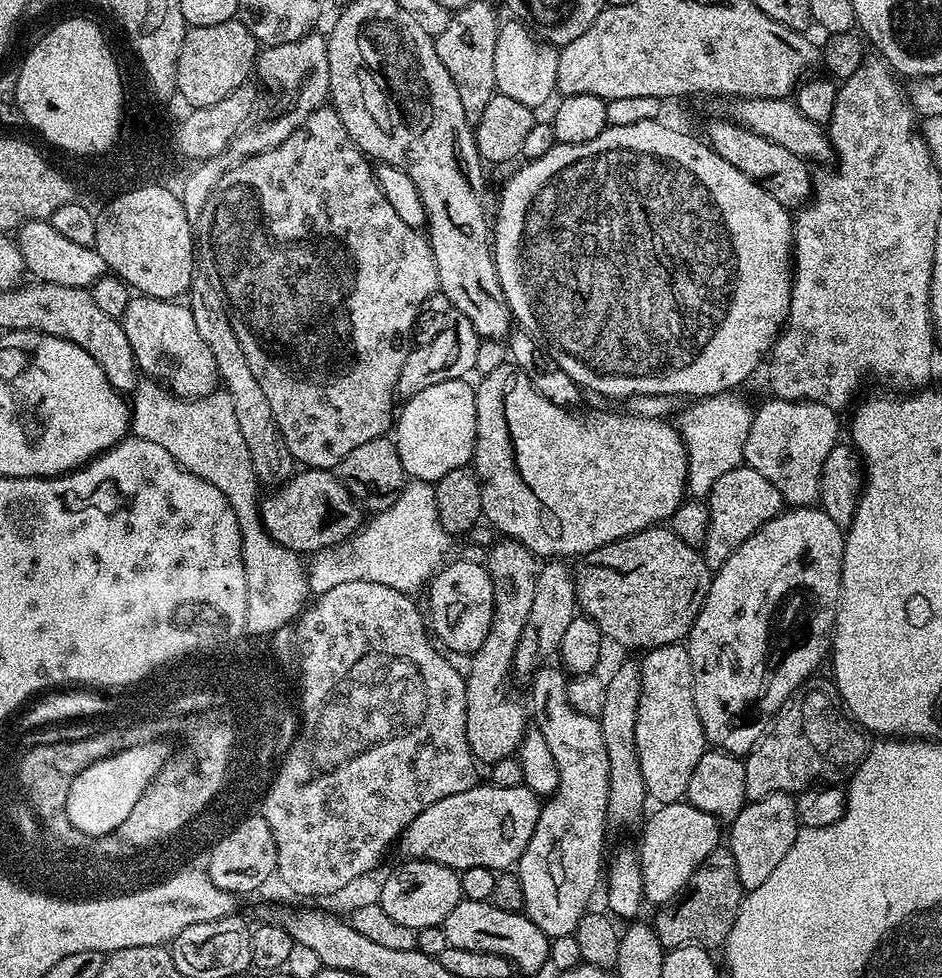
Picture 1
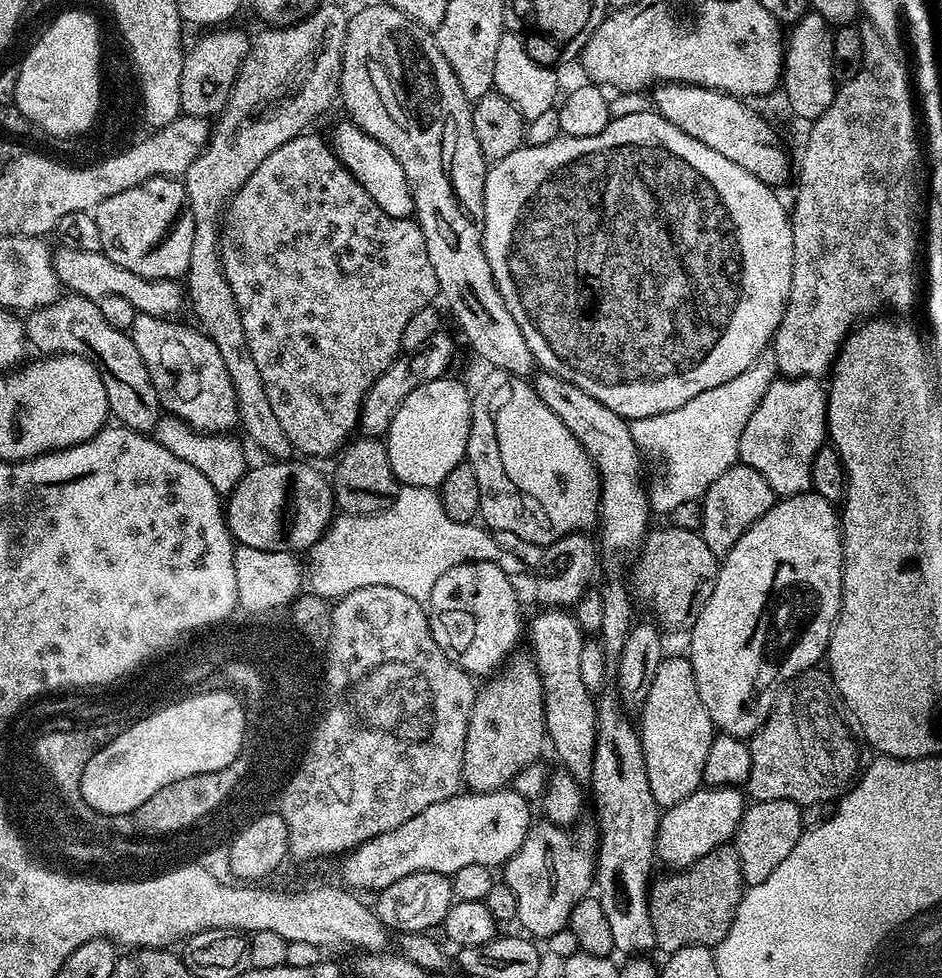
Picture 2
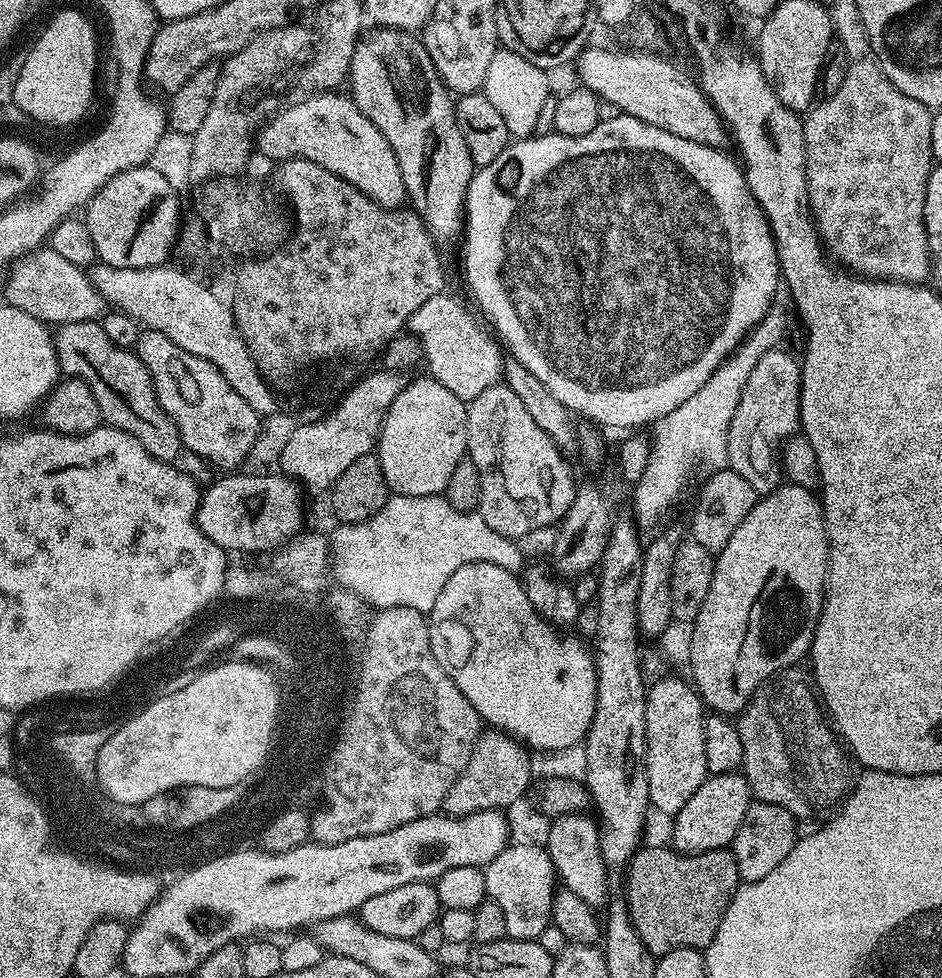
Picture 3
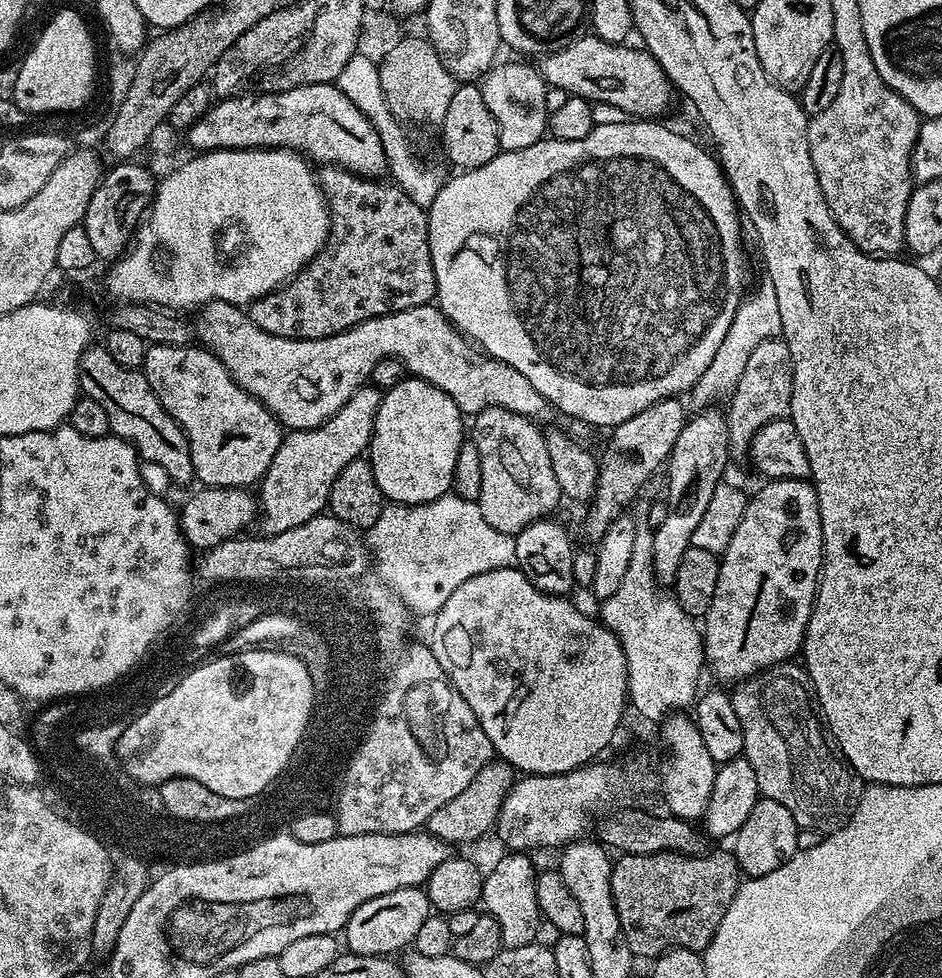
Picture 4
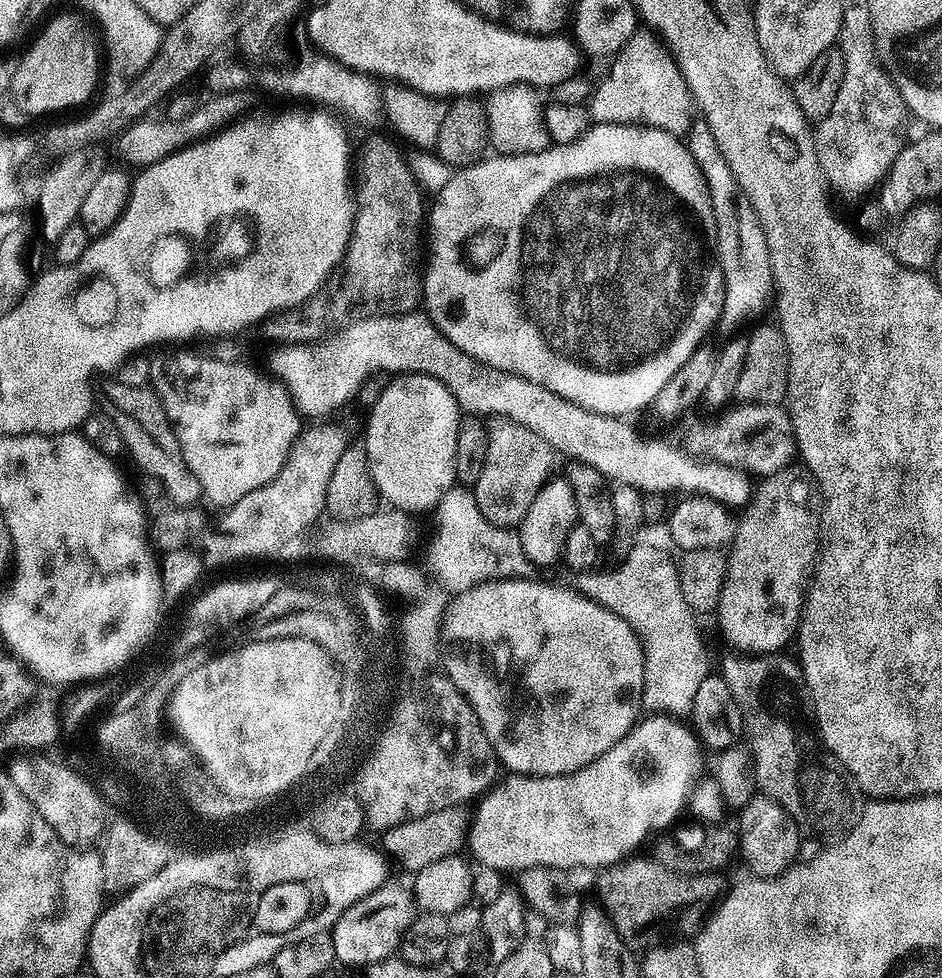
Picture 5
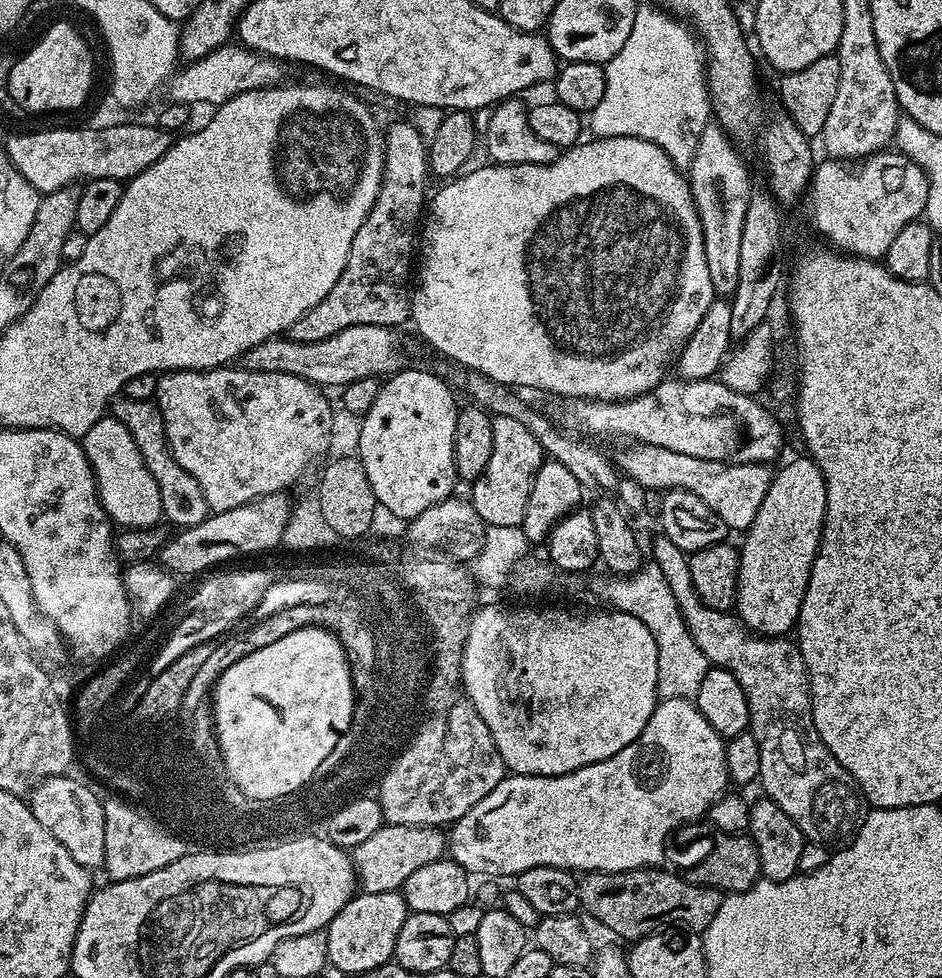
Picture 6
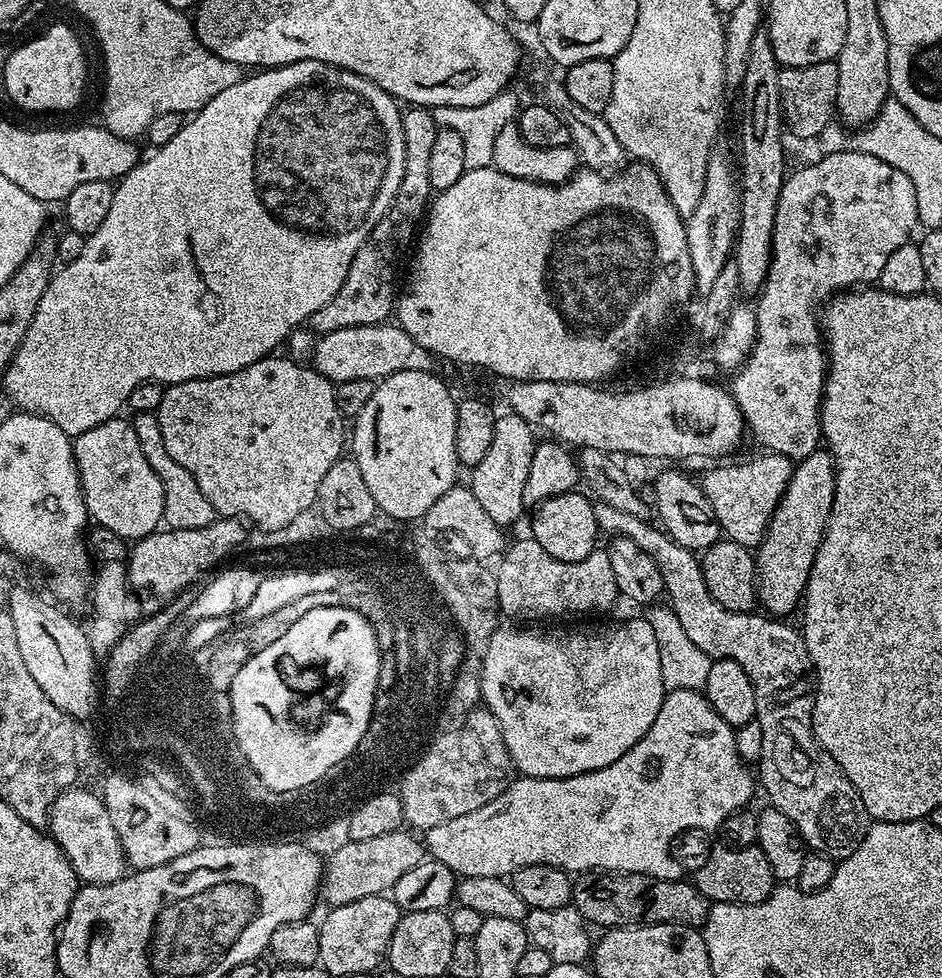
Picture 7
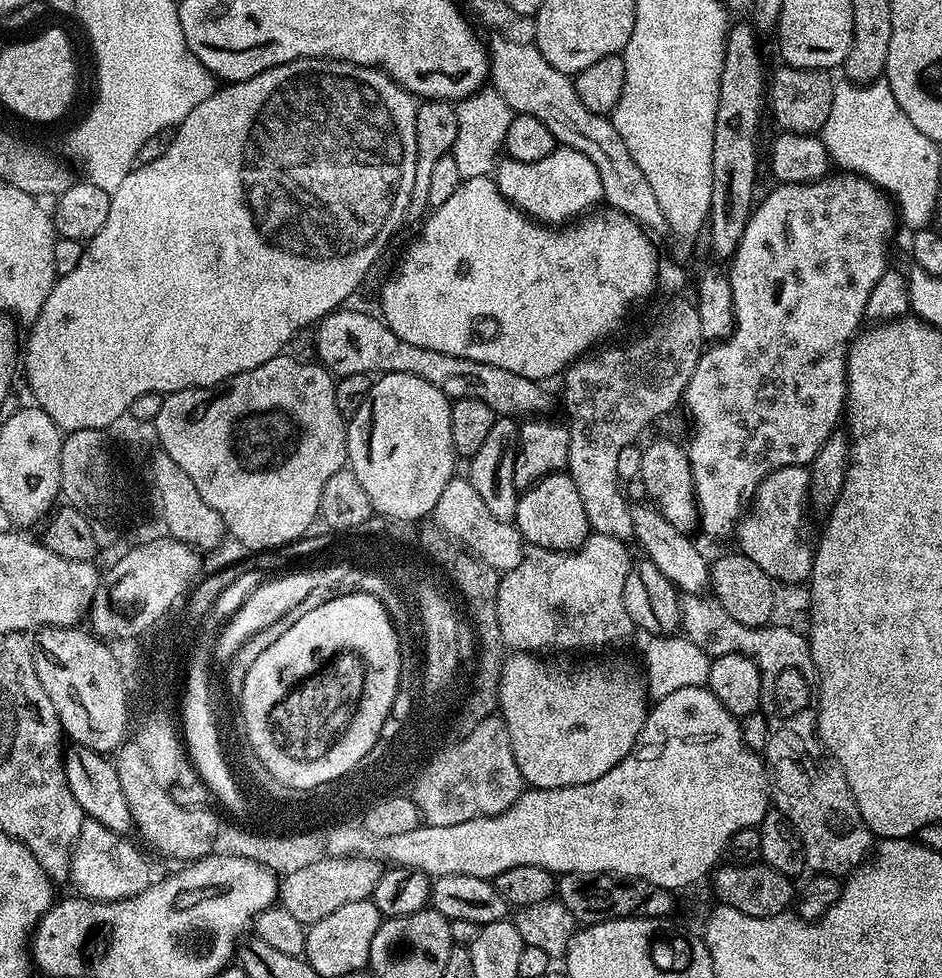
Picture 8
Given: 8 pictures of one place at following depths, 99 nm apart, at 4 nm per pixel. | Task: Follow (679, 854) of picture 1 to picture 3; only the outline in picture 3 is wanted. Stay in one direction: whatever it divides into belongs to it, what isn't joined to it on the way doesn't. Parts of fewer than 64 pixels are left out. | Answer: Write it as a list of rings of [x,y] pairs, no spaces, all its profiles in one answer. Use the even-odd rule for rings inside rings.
[[[737,770],[709,775],[707,780],[698,786],[694,792],[694,798],[678,810],[672,824],[671,847],[678,852],[705,852],[706,850],[718,850],[728,848],[732,839],[738,834],[738,826],[742,826],[742,818],[746,818],[746,810],[754,803],[752,787],[743,771]]]

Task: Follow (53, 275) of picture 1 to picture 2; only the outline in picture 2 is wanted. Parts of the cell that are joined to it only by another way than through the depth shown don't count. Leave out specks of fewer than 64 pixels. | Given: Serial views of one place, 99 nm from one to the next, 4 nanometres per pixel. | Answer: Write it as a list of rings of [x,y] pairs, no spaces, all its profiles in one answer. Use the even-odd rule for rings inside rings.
[[[60,246],[53,251],[52,265],[61,285],[69,293],[85,296],[87,300],[98,302],[106,298],[106,294],[118,294],[119,297],[131,302],[137,313],[145,312],[151,316],[165,318],[179,317],[179,312],[186,308],[186,292],[177,281],[147,280],[138,274],[130,274],[130,270],[118,266],[118,262],[110,262],[110,258],[106,258],[106,254],[101,251],[87,252]]]

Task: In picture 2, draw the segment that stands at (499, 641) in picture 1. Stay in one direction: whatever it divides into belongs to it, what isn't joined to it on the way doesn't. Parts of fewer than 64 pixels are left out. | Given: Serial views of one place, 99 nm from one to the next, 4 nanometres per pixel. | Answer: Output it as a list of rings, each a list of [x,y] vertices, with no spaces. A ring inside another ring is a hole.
[[[512,663],[479,685],[472,702],[470,718],[466,726],[466,746],[462,754],[462,784],[470,792],[498,792],[507,789],[518,770],[537,763],[540,751],[546,748],[544,730],[544,691],[541,680],[533,671]]]

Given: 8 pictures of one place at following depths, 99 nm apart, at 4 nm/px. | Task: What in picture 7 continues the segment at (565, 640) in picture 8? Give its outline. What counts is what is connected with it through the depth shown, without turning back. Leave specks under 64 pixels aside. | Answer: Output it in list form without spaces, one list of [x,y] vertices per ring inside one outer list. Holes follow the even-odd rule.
[[[531,538],[516,540],[503,549],[498,563],[495,565],[496,573],[496,603],[499,611],[508,616],[517,616],[520,622],[540,622],[548,620],[551,616],[584,616],[587,612],[604,612],[615,600],[618,600],[614,570],[610,567],[610,558],[607,551],[597,550],[591,552],[582,562],[558,562],[550,558],[542,546]]]

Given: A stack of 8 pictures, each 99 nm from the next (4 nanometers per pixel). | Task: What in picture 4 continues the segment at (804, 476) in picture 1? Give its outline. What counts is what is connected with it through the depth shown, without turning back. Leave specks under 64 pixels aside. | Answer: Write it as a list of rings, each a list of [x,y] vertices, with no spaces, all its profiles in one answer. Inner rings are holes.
[[[782,338],[758,342],[758,346],[754,346],[754,351],[746,361],[742,378],[738,378],[738,386],[726,404],[728,446],[731,455],[743,457],[752,444],[754,434],[758,434],[758,430],[766,426],[766,422],[785,419],[790,413],[791,397],[792,363],[786,342]]]

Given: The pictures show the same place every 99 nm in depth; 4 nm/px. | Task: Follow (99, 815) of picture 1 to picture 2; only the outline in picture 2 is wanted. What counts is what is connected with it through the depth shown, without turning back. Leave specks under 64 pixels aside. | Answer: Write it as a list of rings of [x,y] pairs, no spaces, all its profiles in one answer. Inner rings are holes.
[[[197,691],[195,694],[185,695],[177,704],[168,704],[164,709],[159,709],[158,714],[155,715],[153,720],[148,720],[146,726],[142,726],[141,729],[133,729],[133,733],[128,736],[122,737],[122,742],[111,744],[104,748],[97,750],[98,758],[96,760],[89,760],[86,764],[86,768],[82,772],[81,776],[81,798],[85,800],[90,806],[95,808],[104,808],[106,810],[123,810],[124,808],[137,808],[140,805],[140,800],[145,800],[151,792],[156,792],[156,787],[160,784],[168,784],[176,776],[186,776],[189,774],[195,774],[197,770],[203,770],[203,768],[215,768],[219,767],[219,763],[226,762],[226,758],[234,752],[236,743],[236,732],[238,730],[238,722],[242,718],[241,712],[236,709],[236,704],[230,702],[228,696],[204,696]]]

